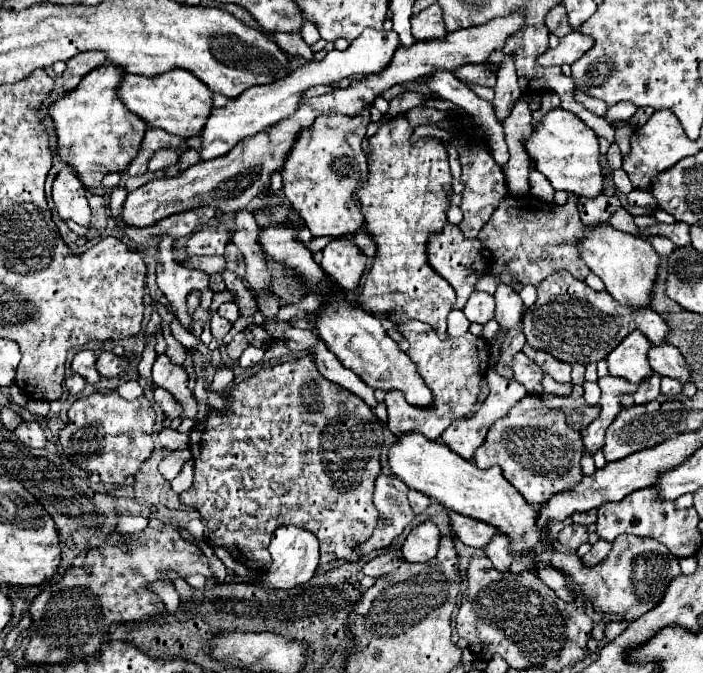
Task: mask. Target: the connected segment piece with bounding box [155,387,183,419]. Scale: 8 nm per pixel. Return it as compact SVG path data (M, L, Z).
M155 387L155 403L161 407L161 411L165 413L167 419L175 419L183 411L181 405L175 401L175 397L169 391L161 389L161 387Z

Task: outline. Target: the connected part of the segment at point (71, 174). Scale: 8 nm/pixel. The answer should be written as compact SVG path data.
M65 167L53 181L53 201L61 219L73 219L75 223L89 227L91 209L85 197L85 187L71 167Z

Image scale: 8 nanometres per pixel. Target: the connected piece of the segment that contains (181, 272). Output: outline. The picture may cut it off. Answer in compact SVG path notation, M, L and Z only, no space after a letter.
M161 237L157 259L157 285L167 299L167 307L175 313L177 321L191 331L193 317L187 311L187 295L191 289L207 289L209 275L197 269L185 269L173 259L173 239Z

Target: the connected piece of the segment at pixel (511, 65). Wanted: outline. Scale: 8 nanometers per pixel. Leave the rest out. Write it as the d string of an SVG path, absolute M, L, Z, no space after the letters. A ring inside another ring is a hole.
M505 57L499 63L499 71L497 71L497 85L495 85L495 99L493 99L493 107L495 107L495 115L499 121L503 121L513 103L519 99L521 89L517 83L517 75L515 75L515 61L513 57Z

